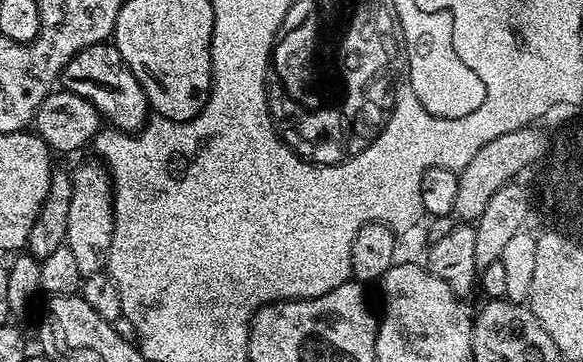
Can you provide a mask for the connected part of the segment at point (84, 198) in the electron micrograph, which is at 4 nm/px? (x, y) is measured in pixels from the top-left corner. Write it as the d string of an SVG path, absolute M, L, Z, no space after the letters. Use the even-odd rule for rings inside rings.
M103 162L80 163L71 168L74 193L70 196L70 217L64 242L78 265L80 276L93 275L108 266L108 254L114 237L114 205L112 177Z

